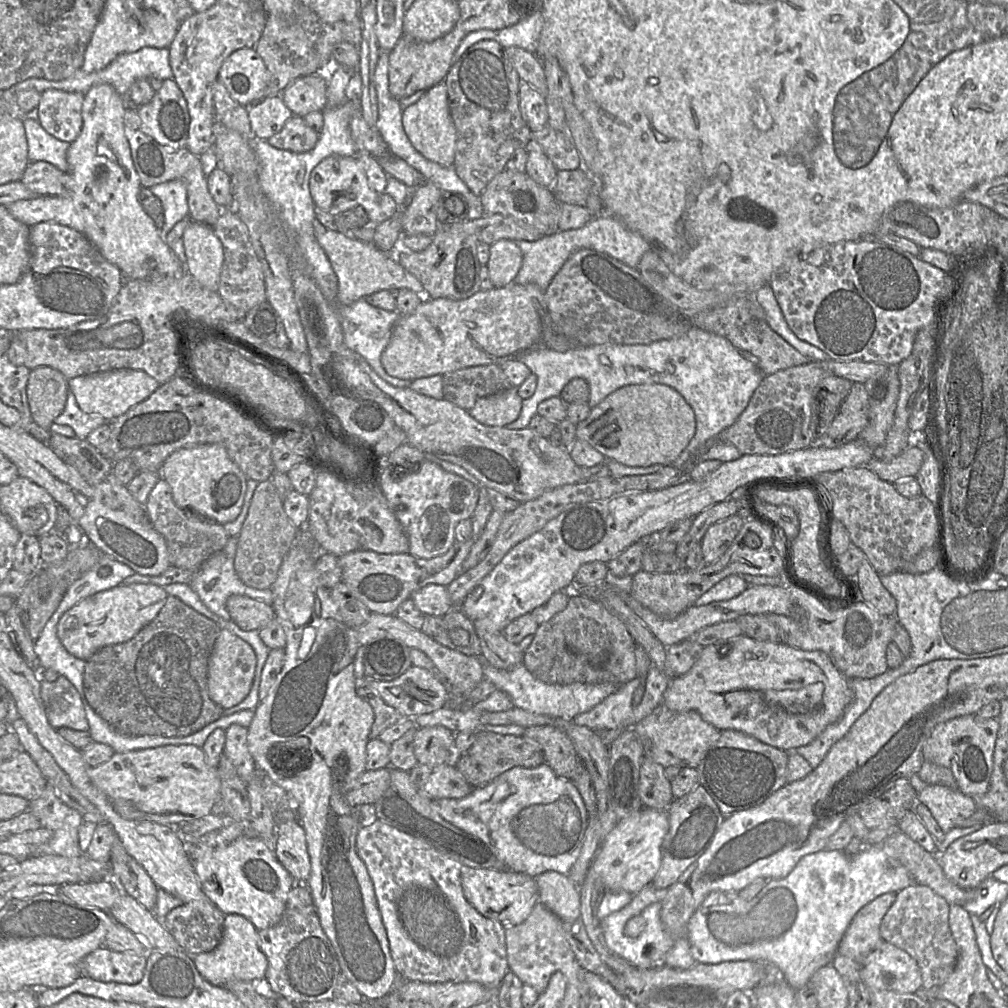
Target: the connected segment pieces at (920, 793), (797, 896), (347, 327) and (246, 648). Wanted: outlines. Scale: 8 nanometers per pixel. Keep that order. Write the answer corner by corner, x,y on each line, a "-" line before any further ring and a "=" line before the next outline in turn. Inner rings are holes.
914,775
908,779
917,792
917,802
924,804
942,829
948,833
957,821
968,818
977,809
977,801
958,789
942,785
929,785
=
865,848
861,849
856,855
848,855
845,853
845,851
842,850
822,850
819,852
807,854
803,856
795,865
795,867
790,871
790,873
785,876
784,878
776,879
776,880
767,880
765,886
762,888
762,890
751,900
743,900
739,897
738,892
736,891
713,891
710,894
707,895
707,897
704,899
704,901
701,903
701,905
696,909
696,911
693,913
691,918
688,921
687,924
687,937
690,943
690,949
691,949
691,954
693,958
697,961
697,963
707,963
707,964
718,964
721,962
726,962
726,961
744,961
744,960
751,960
751,961
762,961
765,962
766,964
773,964
776,967
779,968
779,970
783,973
785,980
796,990
801,989
802,987
806,987
813,976
813,974
820,969
823,966
831,964
834,956
837,953
837,948
839,945
839,942
841,941
846,929
848,928
850,922
856,915
856,913
866,904
874,900
878,895
874,895
874,891
865,891
865,887
863,886
863,878
864,876
867,876
865,865
862,863
862,852
864,851
=
364,298
348,306
339,307
344,343
352,351
362,356
373,371
392,386
408,388
412,381
390,376
381,364
381,354
390,342
392,330
401,318
396,311
386,311
368,304
=
221,629
208,659
207,688
210,698
223,709
239,704
249,694
255,676
253,648
227,629

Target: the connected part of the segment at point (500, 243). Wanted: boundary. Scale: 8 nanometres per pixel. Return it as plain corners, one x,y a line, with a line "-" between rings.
500,239
491,244
486,266
494,287
501,288
511,283
518,274
522,261
522,251
513,240

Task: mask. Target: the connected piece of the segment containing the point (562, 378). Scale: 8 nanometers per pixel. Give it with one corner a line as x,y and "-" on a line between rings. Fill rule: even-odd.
692,327
678,337
659,340
650,344
594,344
575,346
566,352
541,348
522,356
519,360
529,367
531,373
537,376
537,386
533,395
523,400
519,417
506,425
508,429
527,428
533,416
537,414
538,405
546,399
559,397
565,385
574,378
583,378
588,382
590,389
588,404
591,409
602,402
609,394
626,385
664,384
675,389
691,406
696,419
695,435
672,464
676,468
685,470
685,479
689,479
689,471
697,462
716,459
723,463
736,460
742,456
742,453
733,444
718,441
718,435
738,419
747,407
754,391
765,377
759,366
745,359
729,340
697,327

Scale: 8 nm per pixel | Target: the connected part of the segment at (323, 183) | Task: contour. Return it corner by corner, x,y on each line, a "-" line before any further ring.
333,154
322,160
311,172
309,190
317,208
336,215
361,206
366,211
370,225
378,225
398,210
395,200
385,192
373,190
356,156

